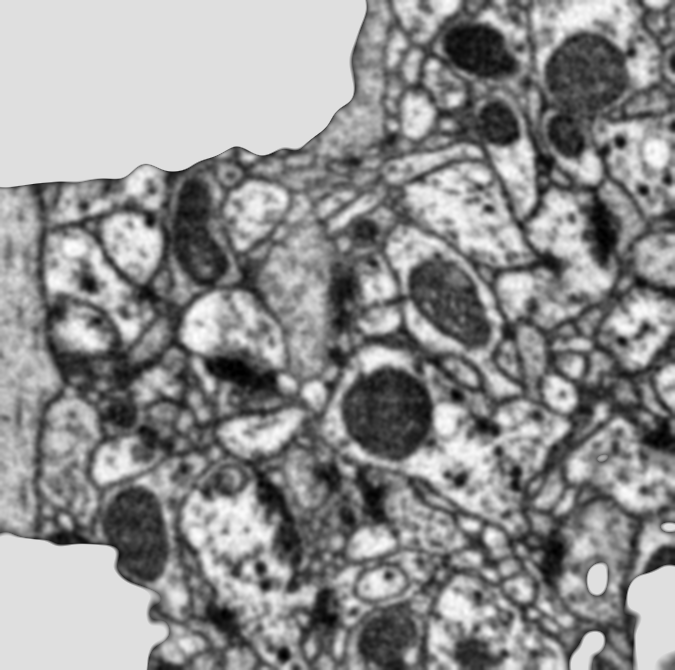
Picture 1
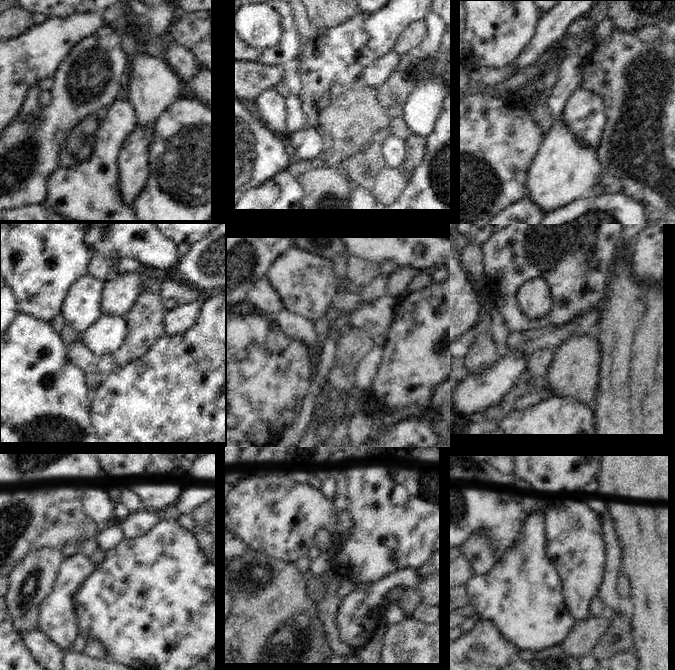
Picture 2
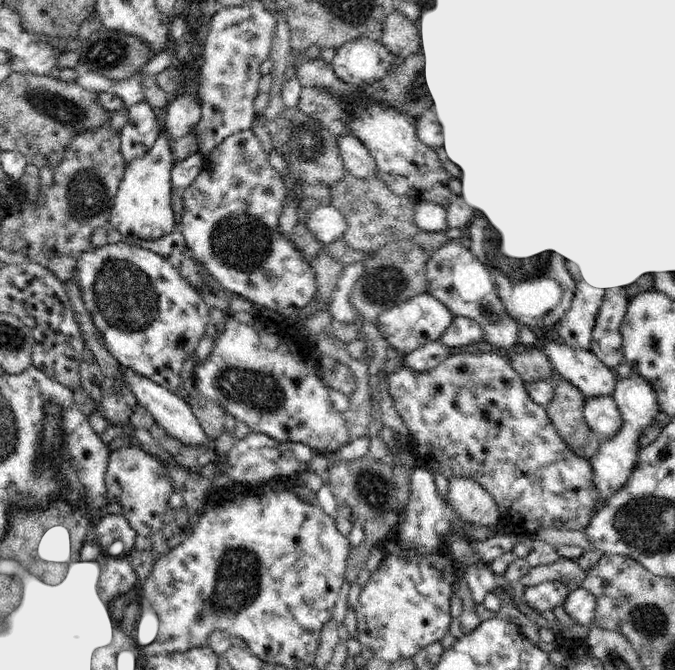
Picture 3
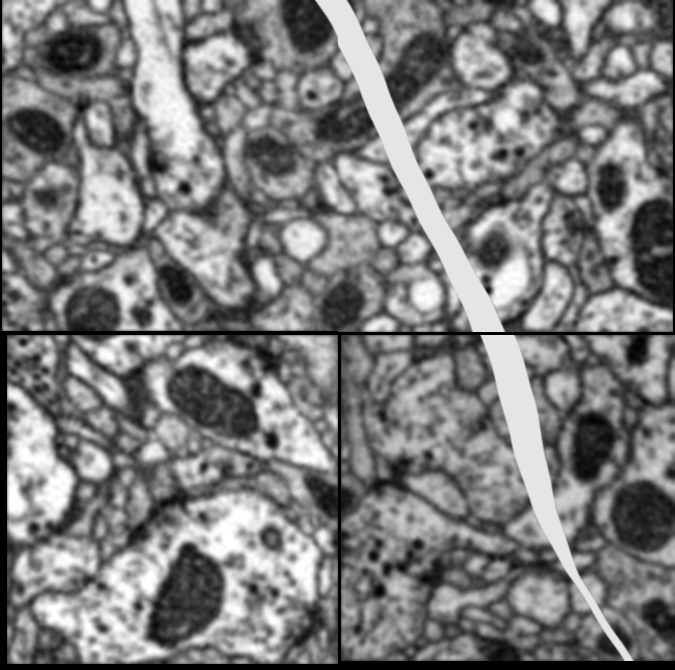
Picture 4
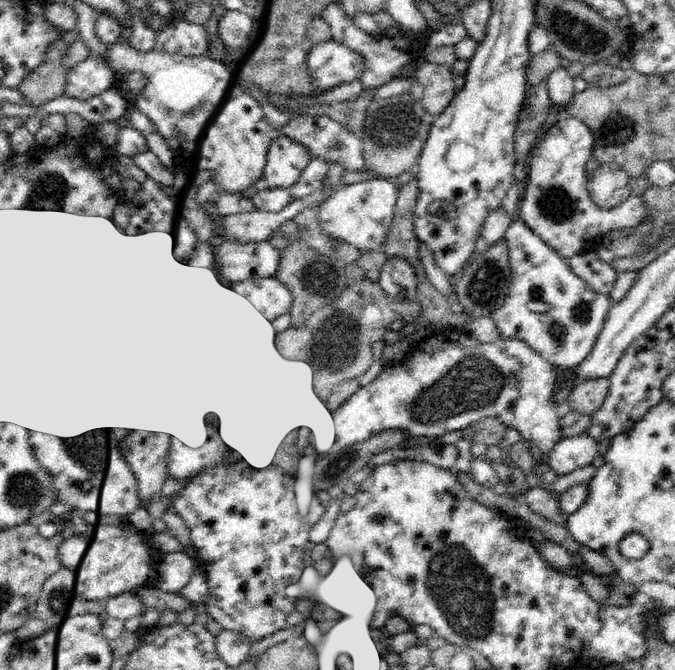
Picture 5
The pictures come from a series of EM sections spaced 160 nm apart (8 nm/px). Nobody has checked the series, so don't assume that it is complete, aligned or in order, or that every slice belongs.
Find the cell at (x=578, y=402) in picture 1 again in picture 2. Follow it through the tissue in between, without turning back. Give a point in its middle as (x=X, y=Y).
(x=106, y=334)

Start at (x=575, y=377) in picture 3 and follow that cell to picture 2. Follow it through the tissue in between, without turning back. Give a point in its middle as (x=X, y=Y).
(x=119, y=293)

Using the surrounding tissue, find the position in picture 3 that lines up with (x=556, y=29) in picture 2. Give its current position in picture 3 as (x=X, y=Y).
(x=175, y=89)

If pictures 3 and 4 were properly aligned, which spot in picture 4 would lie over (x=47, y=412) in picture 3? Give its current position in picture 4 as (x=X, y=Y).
(x=12, y=415)

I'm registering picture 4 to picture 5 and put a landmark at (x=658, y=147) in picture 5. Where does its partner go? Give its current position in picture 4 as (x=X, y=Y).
(x=6, y=152)

